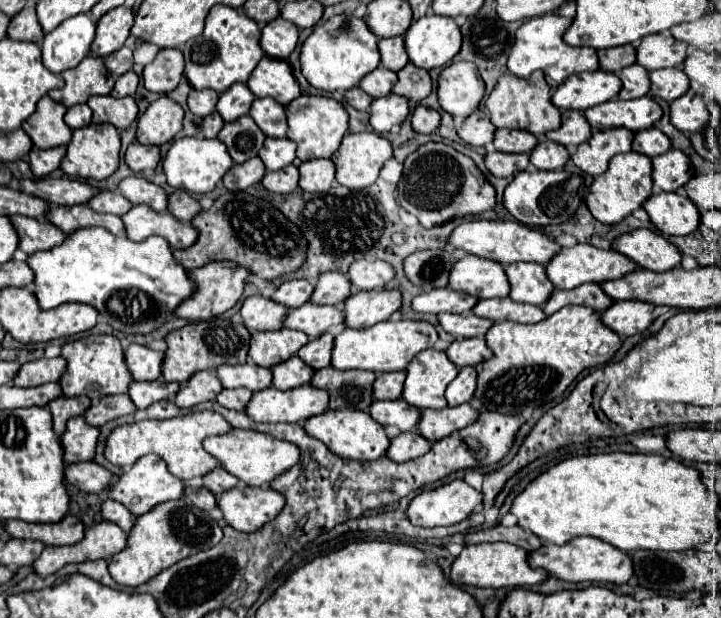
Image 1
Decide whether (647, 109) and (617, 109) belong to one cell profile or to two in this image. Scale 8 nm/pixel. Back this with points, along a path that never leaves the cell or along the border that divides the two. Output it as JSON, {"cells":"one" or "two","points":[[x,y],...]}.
{"cells":"one","points":[[632,105]]}

